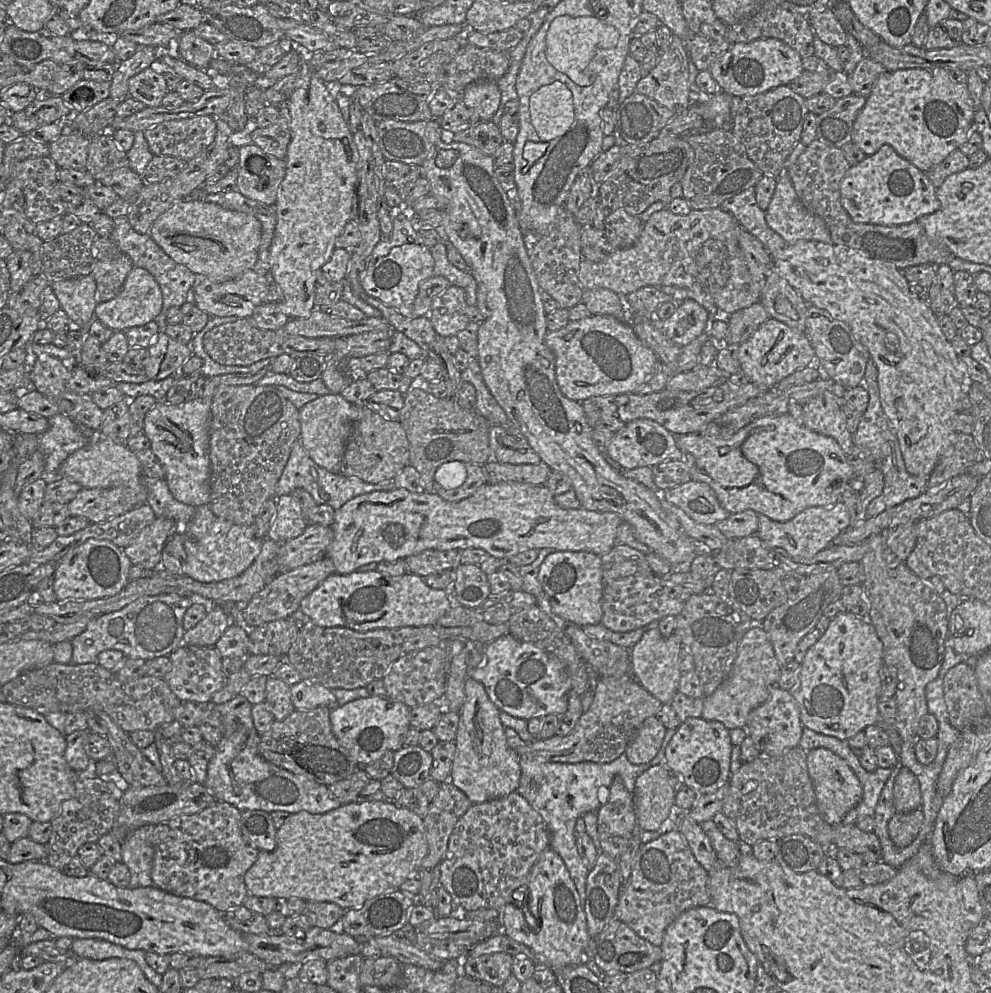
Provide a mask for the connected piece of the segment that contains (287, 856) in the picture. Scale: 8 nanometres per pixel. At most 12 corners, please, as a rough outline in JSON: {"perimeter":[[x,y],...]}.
{"perimeter":[[392,800],[290,814],[244,881],[348,910],[427,850]]}

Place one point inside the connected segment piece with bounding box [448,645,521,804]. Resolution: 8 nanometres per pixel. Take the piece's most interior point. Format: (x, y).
(484, 768)

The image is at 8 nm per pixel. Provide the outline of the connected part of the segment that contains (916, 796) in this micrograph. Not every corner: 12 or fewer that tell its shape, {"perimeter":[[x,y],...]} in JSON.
{"perimeter":[[902,767],[894,784],[897,813],[920,809],[917,777]]}

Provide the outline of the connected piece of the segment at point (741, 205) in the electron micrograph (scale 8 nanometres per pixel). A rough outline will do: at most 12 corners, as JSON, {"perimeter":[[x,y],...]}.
{"perimeter":[[755,188],[720,208],[757,238],[771,256],[786,241],[768,226]]}

